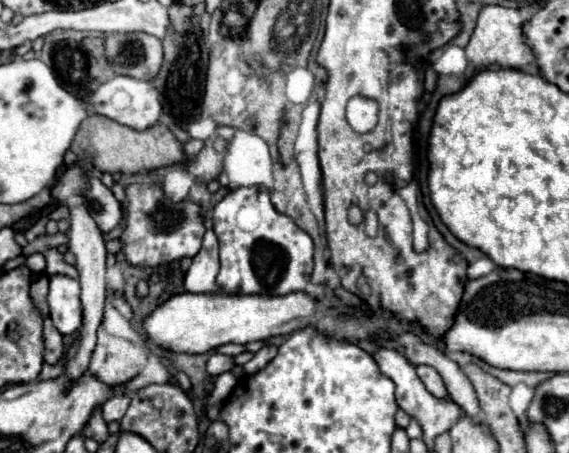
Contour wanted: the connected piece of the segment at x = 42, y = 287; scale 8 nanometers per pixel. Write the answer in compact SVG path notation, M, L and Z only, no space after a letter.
M40 276L38 280L34 280L34 282L32 282L32 288L30 288L30 296L32 296L34 304L38 306L38 310L40 310L44 316L48 314L46 294L48 294L48 276Z

